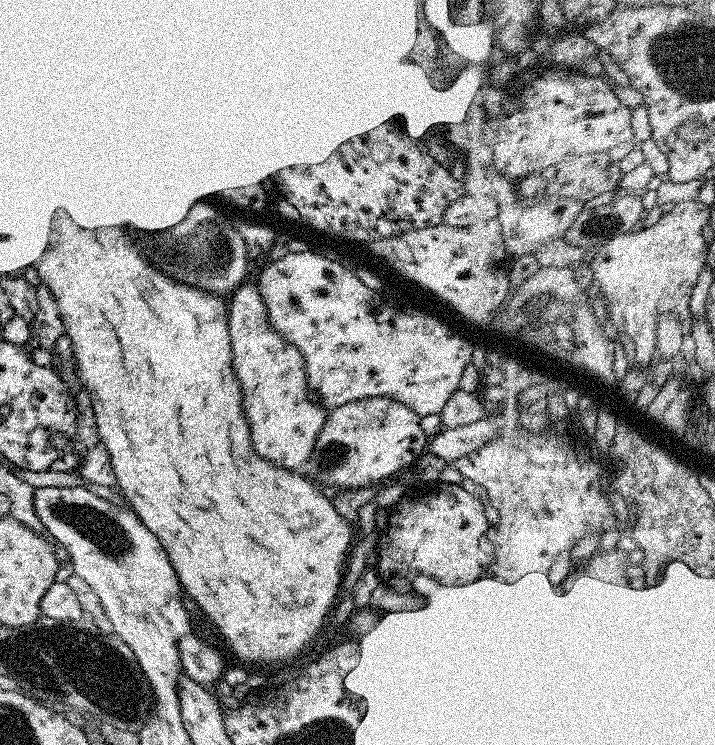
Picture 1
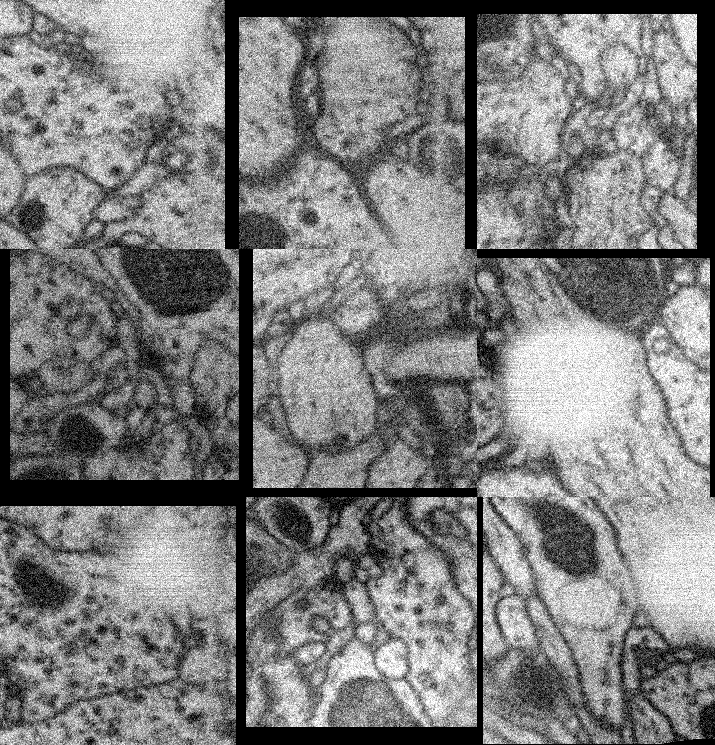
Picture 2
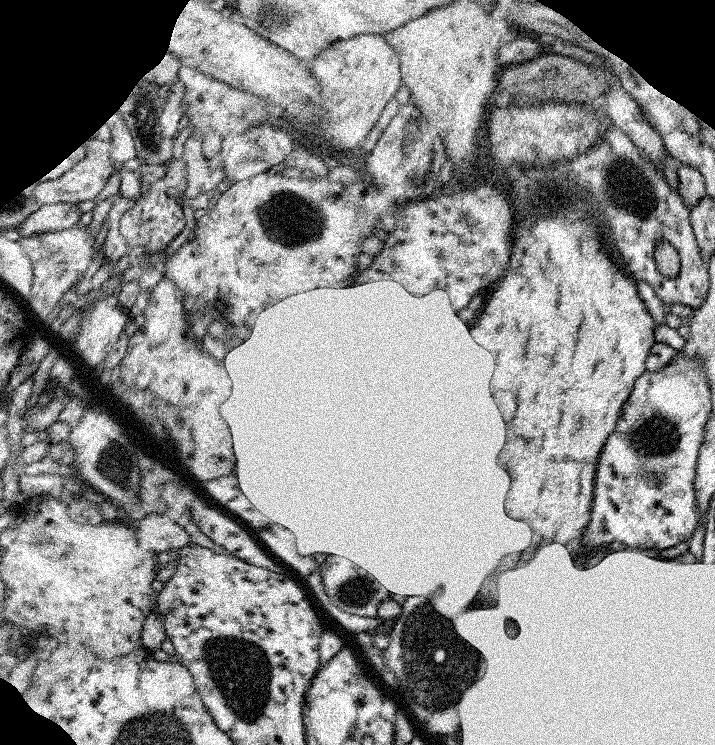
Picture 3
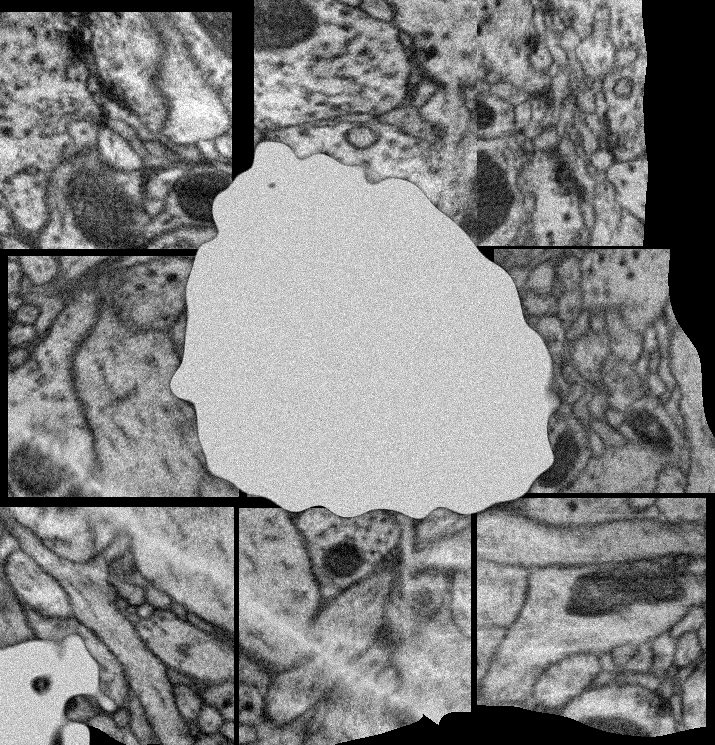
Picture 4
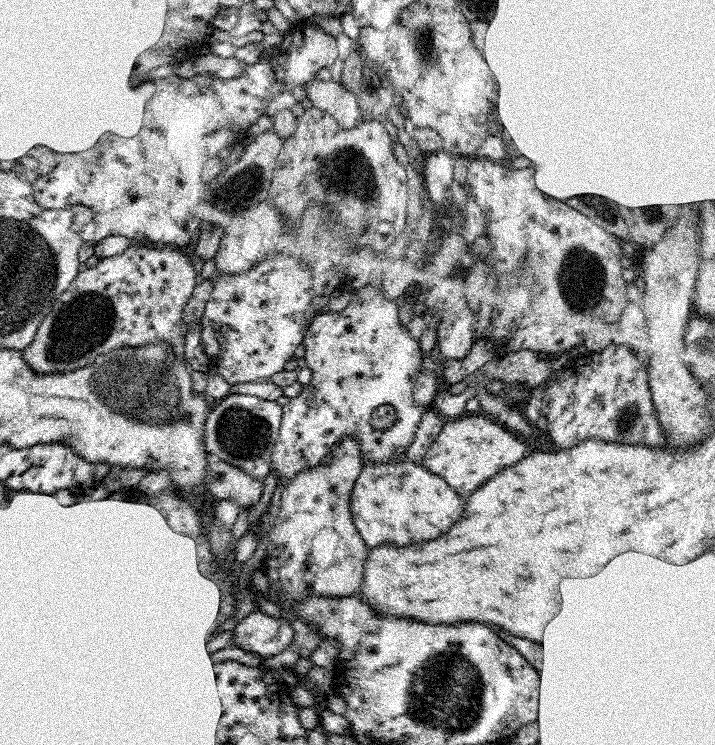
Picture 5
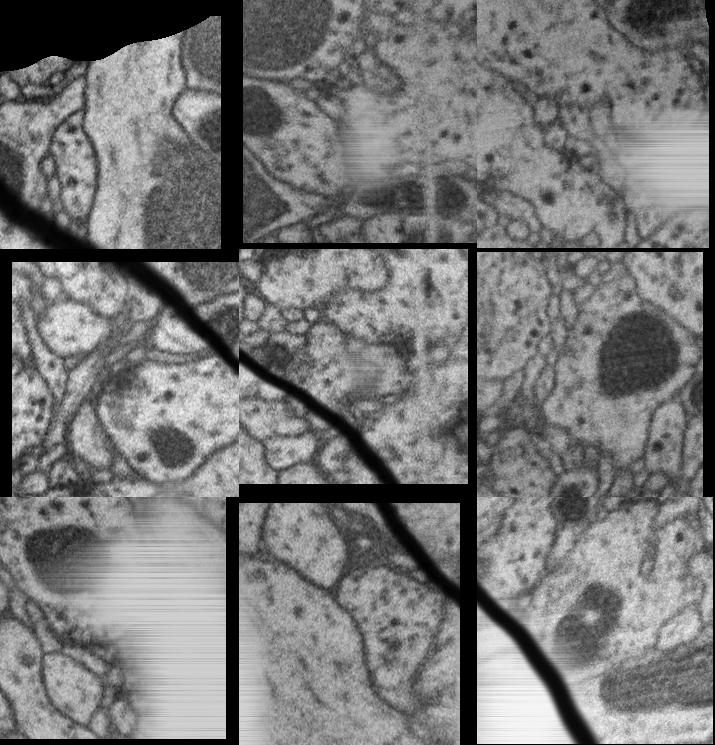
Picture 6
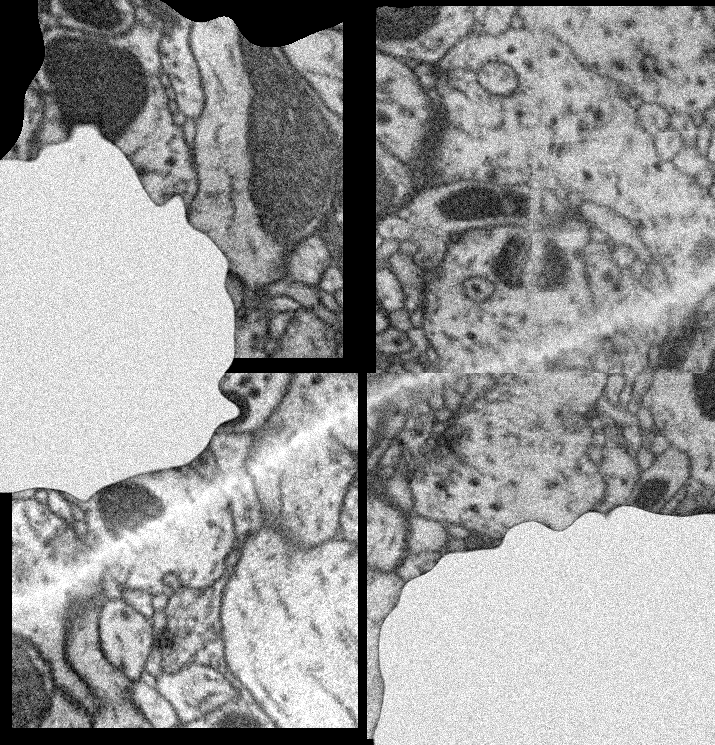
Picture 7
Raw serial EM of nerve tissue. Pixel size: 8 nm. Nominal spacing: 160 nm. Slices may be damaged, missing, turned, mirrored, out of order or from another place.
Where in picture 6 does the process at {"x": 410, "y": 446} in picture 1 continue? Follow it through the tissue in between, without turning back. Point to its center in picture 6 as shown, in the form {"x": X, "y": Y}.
{"x": 299, "y": 530}

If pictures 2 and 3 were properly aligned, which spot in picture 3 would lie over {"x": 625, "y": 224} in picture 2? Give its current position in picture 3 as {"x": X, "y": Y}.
{"x": 157, "y": 188}

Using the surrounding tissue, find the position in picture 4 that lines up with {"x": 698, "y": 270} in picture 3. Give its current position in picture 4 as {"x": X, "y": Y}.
{"x": 165, "y": 650}

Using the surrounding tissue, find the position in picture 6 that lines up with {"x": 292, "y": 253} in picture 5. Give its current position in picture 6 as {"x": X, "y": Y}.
{"x": 412, "y": 273}

